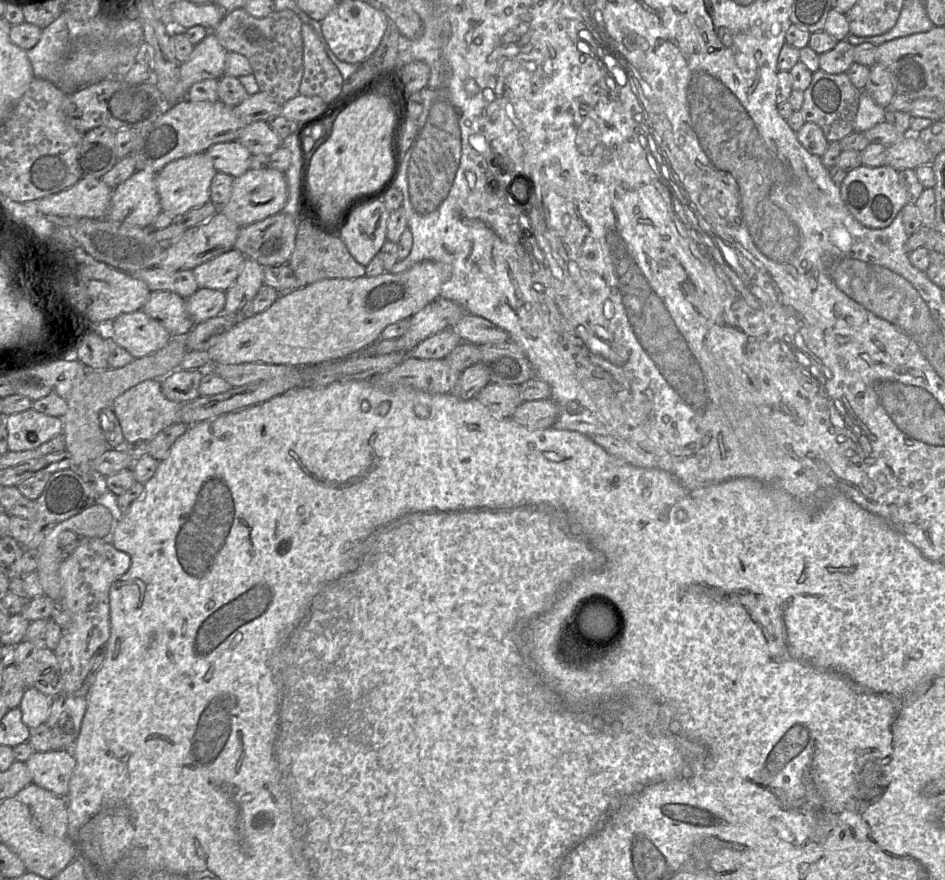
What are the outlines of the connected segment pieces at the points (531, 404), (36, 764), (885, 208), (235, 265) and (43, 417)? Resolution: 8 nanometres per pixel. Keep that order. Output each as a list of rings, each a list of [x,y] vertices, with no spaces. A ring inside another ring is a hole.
[[[551,399],[522,402],[511,419],[529,429],[545,429],[554,425],[559,410]]]
[[[72,750],[35,751],[25,763],[33,783],[59,797],[67,797],[69,782],[76,767]]]
[[[861,165],[847,173],[840,185],[840,194],[853,217],[868,228],[888,227],[907,204],[906,191],[898,180],[898,171],[889,165]]]
[[[232,248],[194,268],[199,288],[227,291],[238,278],[247,257]]]
[[[32,408],[5,417],[8,431],[8,450],[24,451],[39,447],[44,442],[61,434],[62,417],[38,412]]]

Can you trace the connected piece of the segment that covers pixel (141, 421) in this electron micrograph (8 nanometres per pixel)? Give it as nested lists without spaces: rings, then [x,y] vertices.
[[[149,379],[140,382],[113,401],[111,407],[120,423],[125,442],[150,441],[160,431],[179,422],[179,412],[184,403],[167,399],[162,393],[160,380]]]

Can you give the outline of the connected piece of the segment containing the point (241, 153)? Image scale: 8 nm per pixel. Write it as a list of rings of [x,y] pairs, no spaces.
[[[238,141],[217,143],[206,150],[217,172],[236,178],[250,169],[251,152]]]

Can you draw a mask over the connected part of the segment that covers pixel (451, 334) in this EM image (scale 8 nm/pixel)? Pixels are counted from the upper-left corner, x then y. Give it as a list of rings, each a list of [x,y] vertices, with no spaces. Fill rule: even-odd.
[[[446,329],[419,343],[408,356],[420,360],[441,360],[461,343],[462,339],[453,329]]]

